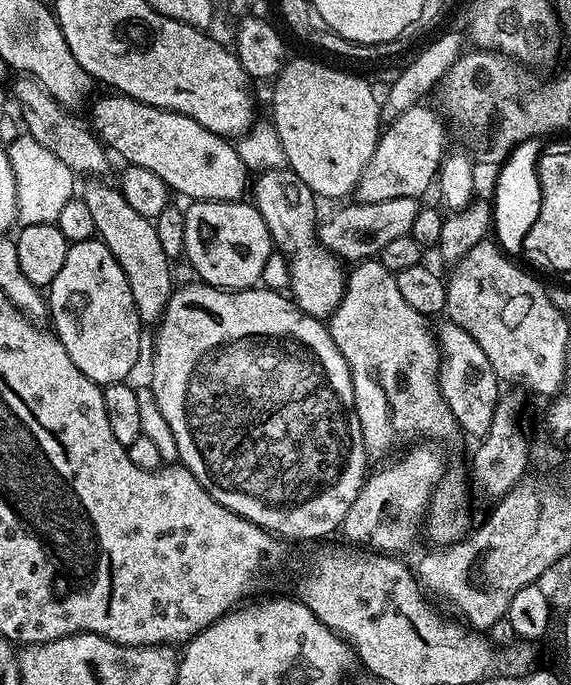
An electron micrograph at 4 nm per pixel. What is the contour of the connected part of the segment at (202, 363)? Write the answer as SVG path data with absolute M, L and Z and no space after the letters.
M203 282L195 283L188 284L185 288L177 287L173 291L164 315L154 328L156 349L152 352L150 387L158 402L158 410L162 410L162 418L166 418L174 433L174 442L178 442L179 463L188 468L190 474L198 478L201 486L222 506L226 506L226 510L265 528L277 538L285 541L316 540L319 536L330 535L335 528L337 531L343 525L354 498L358 498L369 471L368 464L370 465L368 451L364 449L362 426L358 422L354 386L346 358L342 358L334 338L328 333L327 323L303 312L283 291L272 291L263 286L229 291Z

